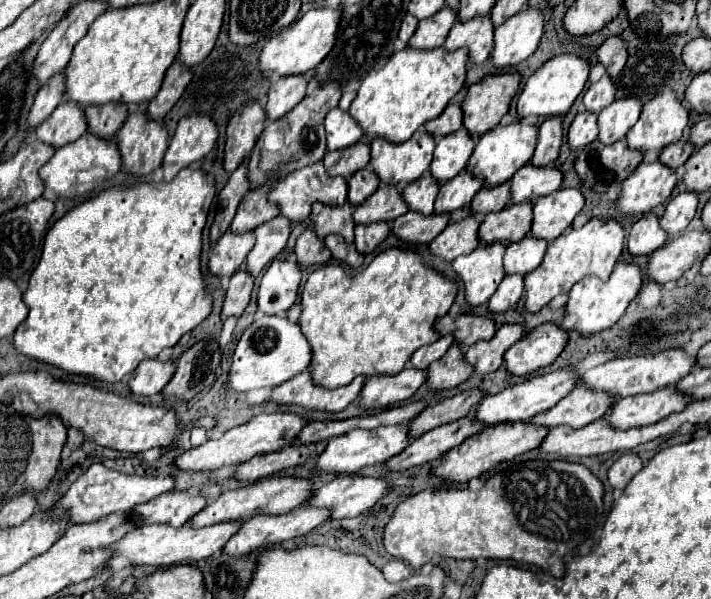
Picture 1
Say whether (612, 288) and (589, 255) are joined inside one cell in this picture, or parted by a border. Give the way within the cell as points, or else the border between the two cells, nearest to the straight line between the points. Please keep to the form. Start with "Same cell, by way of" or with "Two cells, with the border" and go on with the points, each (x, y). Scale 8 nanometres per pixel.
Two cells, with the border (568, 294), (572, 286), (582, 281), (585, 277), (597, 276), (599, 279), (607, 281), (615, 265), (621, 261)

